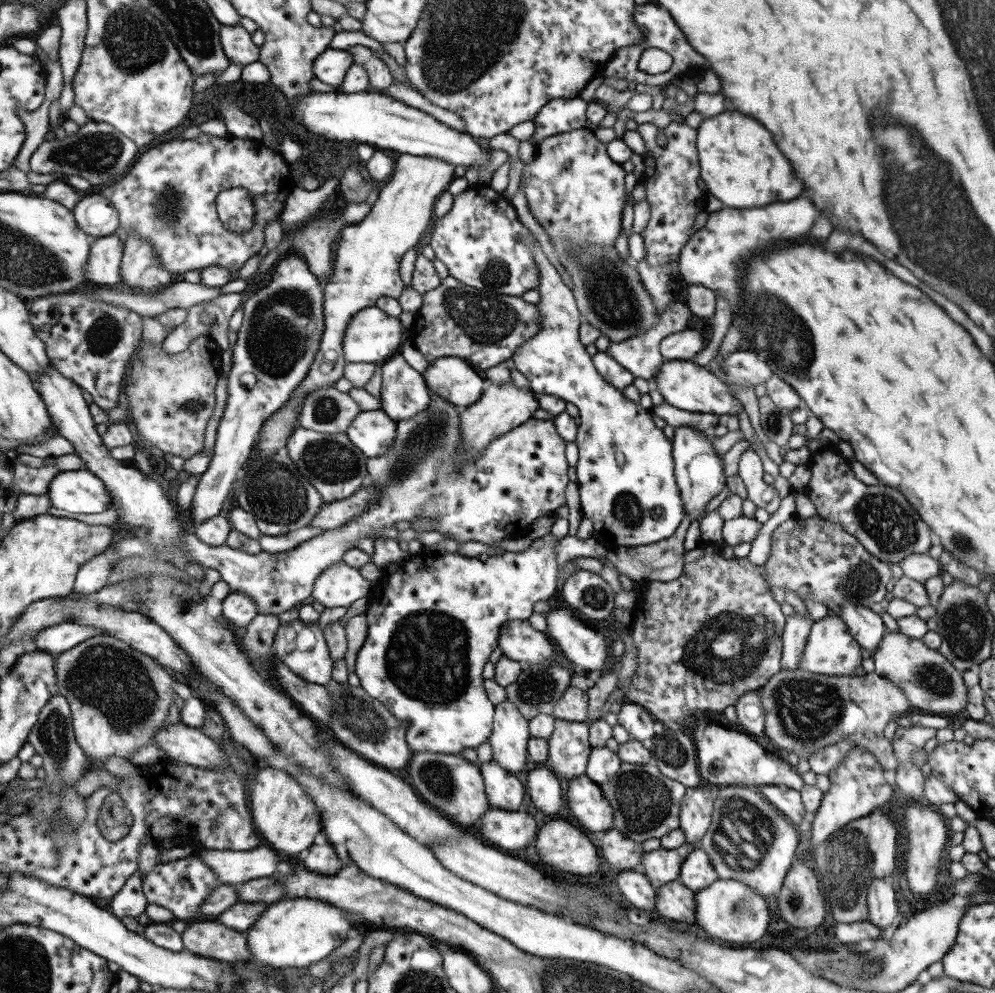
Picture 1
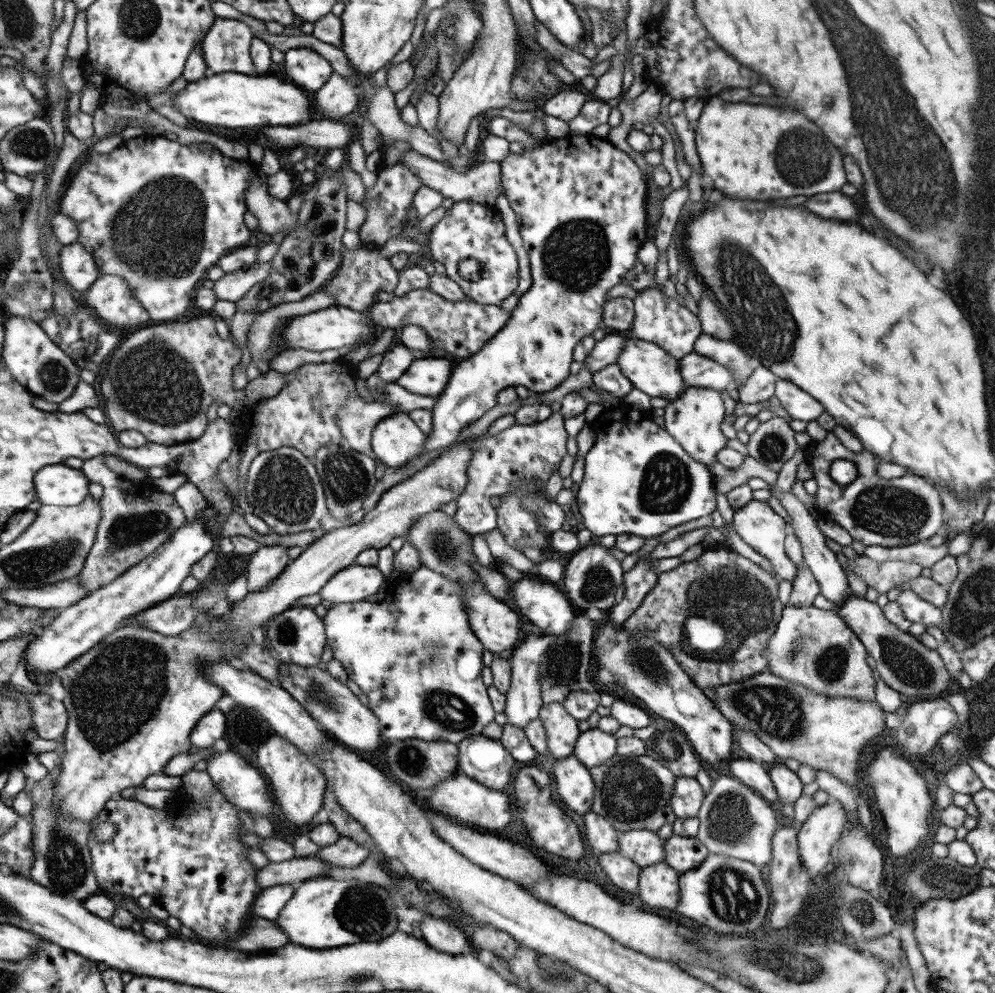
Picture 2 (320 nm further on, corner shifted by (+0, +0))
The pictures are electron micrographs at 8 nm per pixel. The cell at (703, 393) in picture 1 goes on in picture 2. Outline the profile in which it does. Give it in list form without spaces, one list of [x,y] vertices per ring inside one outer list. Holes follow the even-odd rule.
[[[625,335],[624,343],[616,356],[615,363],[621,374],[632,384],[632,388],[641,390],[651,398],[666,398],[671,401],[688,388],[681,380],[677,359],[671,358],[664,349],[652,342],[645,342]]]

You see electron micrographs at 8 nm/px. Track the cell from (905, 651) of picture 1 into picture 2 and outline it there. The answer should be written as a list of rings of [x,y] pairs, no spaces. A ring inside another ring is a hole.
[[[847,592],[836,613],[861,642],[866,654],[876,663],[875,670],[884,683],[905,696],[939,696],[950,678],[942,660],[933,649],[926,648],[916,637],[899,630],[882,613],[877,603]]]

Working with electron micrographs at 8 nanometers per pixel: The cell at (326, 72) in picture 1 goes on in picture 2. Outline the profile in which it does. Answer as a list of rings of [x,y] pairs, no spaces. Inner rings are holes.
[[[291,48],[284,53],[285,73],[295,86],[313,94],[333,74],[331,65],[311,49]]]

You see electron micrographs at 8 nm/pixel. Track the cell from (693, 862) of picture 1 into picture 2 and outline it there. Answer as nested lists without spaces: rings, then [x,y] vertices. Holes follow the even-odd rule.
[[[671,834],[662,843],[664,863],[668,864],[677,874],[699,866],[706,859],[708,850],[695,837],[682,837]]]

